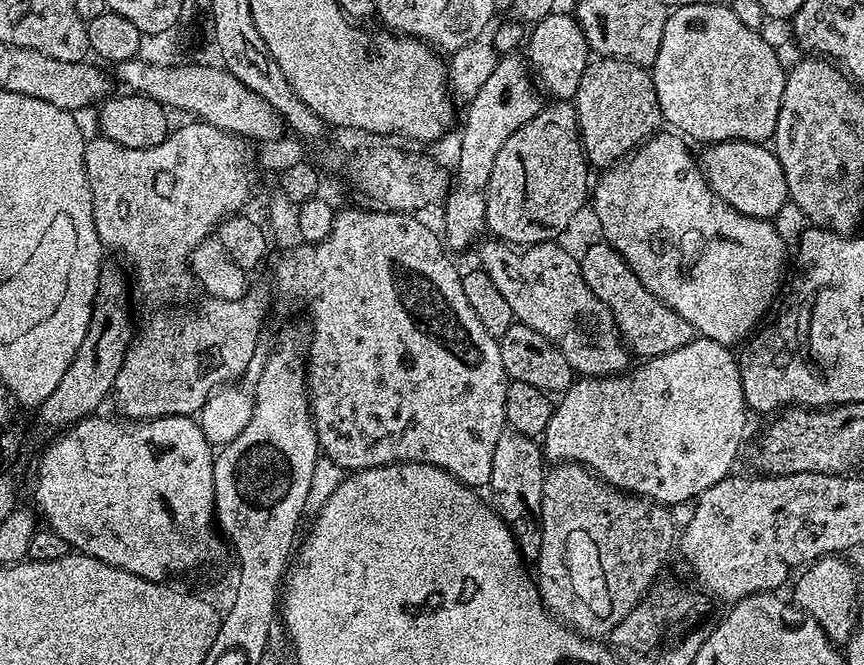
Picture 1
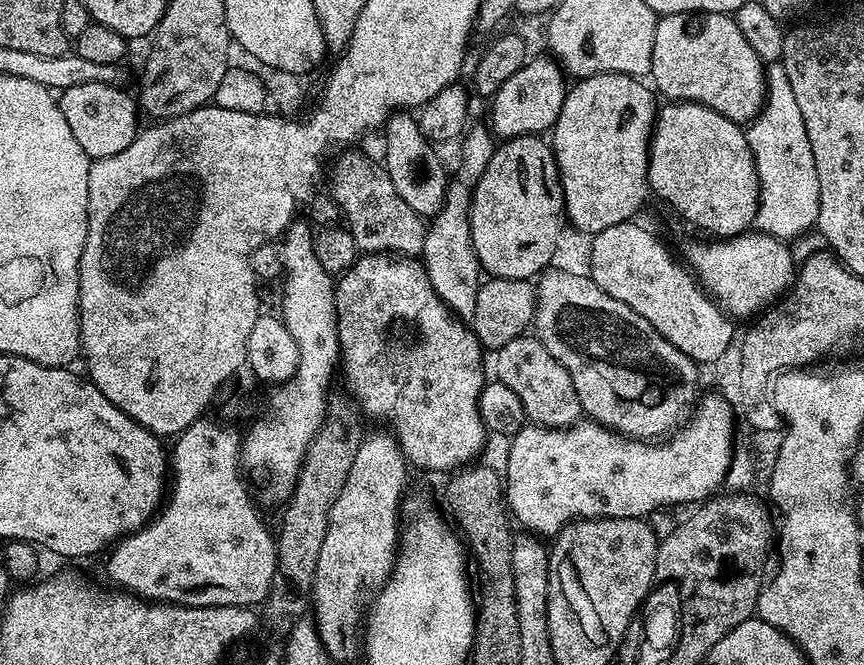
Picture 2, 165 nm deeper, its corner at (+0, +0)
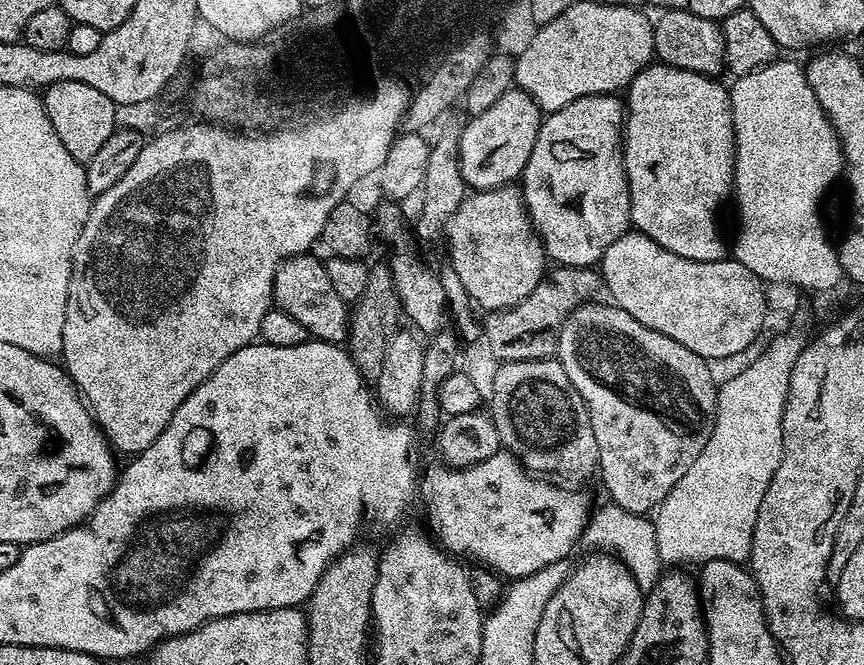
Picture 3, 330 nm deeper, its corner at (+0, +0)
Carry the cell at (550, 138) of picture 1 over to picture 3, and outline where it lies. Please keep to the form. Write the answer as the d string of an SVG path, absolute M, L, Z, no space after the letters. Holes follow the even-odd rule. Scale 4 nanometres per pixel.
M519 187L482 188L464 197L446 231L448 256L458 274L461 285L477 309L484 308L485 313L497 312L503 308L514 306L538 286L538 282L546 275L546 257L544 244L536 234L528 208L524 204L524 194Z

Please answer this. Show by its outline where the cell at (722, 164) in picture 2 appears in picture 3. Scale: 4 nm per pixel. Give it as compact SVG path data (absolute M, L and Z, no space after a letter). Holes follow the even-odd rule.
M653 62L637 74L626 89L626 123L624 125L624 169L628 175L630 190L630 206L632 207L632 228L646 234L658 246L670 250L670 254L678 254L682 258L690 258L694 262L714 262L725 259L730 252L730 244L720 237L720 211L729 207L734 196L734 181L736 179L736 139L734 138L734 122L732 107L728 97L729 89L719 84L719 79L703 76L690 70L675 68L669 64Z

